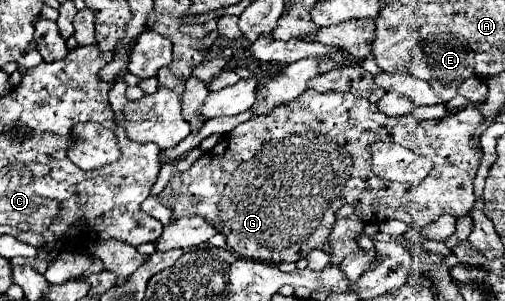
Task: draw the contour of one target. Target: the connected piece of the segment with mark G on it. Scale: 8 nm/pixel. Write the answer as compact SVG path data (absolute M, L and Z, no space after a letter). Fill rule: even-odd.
M305 90L295 102L277 106L275 112L255 116L229 134L223 134L217 146L205 152L191 164L189 170L177 172L173 180L161 192L161 202L173 208L173 220L183 216L207 218L227 240L227 246L241 258L261 260L269 264L299 262L311 250L323 248L327 236L335 224L335 212L343 204L351 204L355 214L367 224L379 224L395 218L405 220L411 228L421 230L441 214L455 218L467 214L473 208L473 178L483 158L483 150L475 146L473 132L483 126L485 116L479 104L469 104L441 120L419 120L415 114L387 116L377 110L377 104L349 94L349 92L315 92ZM377 140L395 140L413 152L419 152L433 160L429 176L411 188L403 184L389 184L371 174L371 146Z

